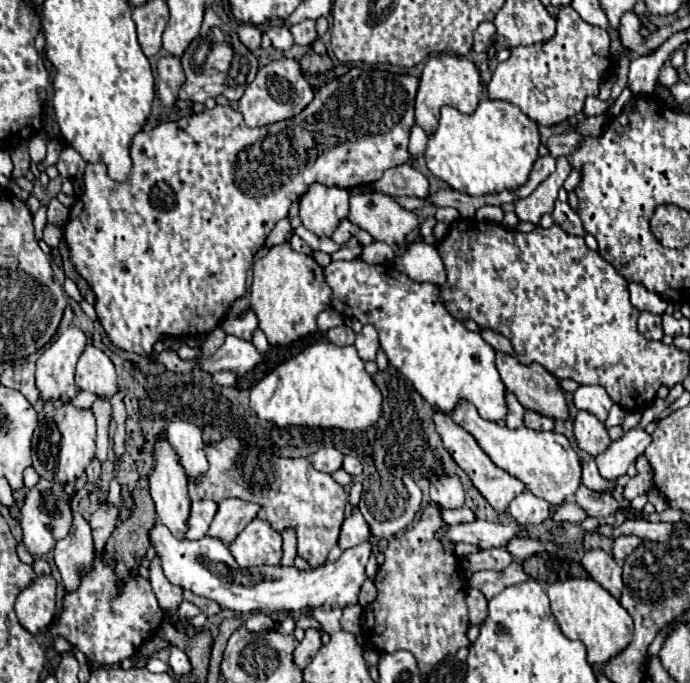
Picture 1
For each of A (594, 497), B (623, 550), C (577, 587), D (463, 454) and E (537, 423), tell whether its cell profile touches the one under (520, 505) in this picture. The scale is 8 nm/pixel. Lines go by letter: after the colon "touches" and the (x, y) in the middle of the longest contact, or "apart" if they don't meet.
A: apart
B: apart
C: apart
D: touches (513, 498)
E: apart

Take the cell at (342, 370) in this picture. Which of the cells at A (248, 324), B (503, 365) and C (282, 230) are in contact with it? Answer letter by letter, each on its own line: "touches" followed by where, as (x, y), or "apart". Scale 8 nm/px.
A: apart
B: apart
C: apart

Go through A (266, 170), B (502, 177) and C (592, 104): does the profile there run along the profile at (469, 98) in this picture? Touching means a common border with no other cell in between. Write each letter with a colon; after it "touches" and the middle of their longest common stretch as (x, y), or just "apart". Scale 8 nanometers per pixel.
A: touches (414, 100)
B: touches (454, 108)
C: apart

